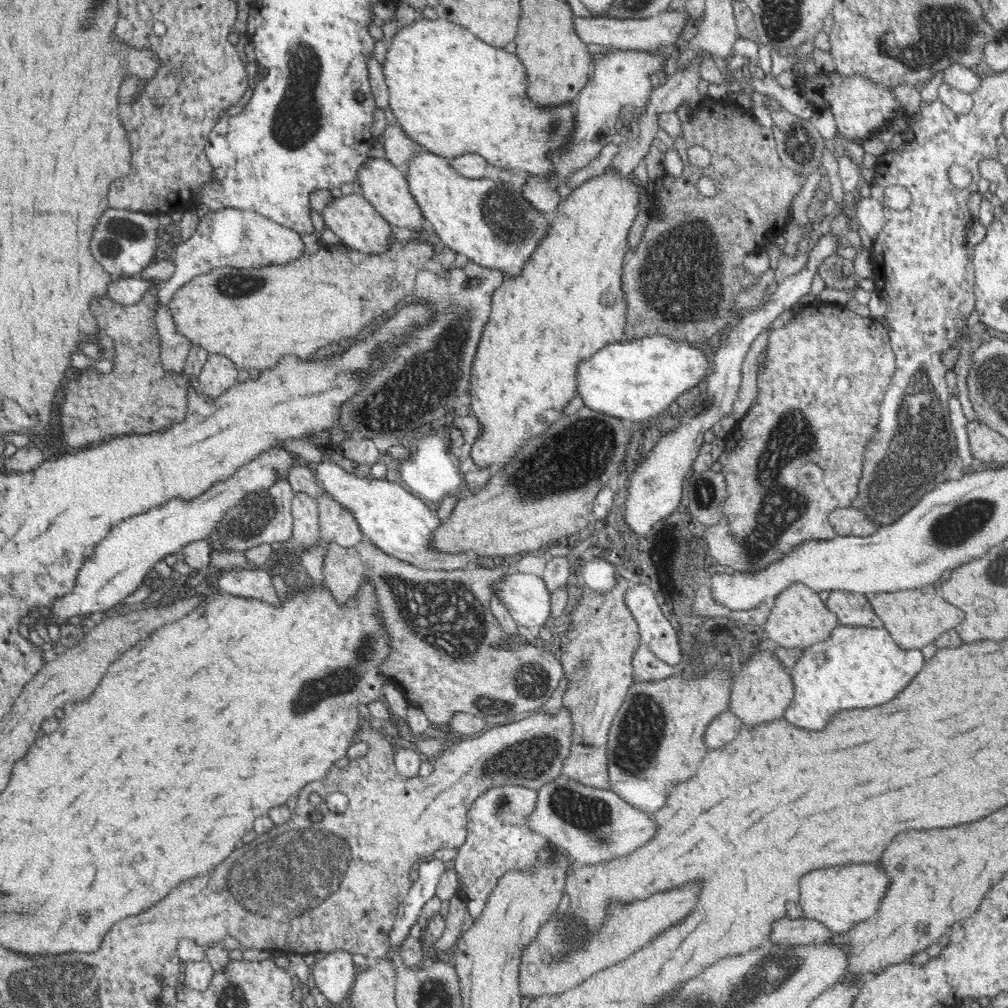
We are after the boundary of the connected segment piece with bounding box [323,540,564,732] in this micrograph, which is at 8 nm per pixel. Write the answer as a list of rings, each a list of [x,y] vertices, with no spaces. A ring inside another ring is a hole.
[[[362,540],[353,547],[343,547],[334,542],[326,543],[325,547],[324,583],[338,605],[347,603],[357,595],[364,577],[368,583],[372,583],[378,606],[386,618],[386,628],[394,636],[390,644],[392,654],[386,658],[386,664],[382,664],[384,670],[388,670],[390,678],[387,679],[400,690],[408,706],[424,712],[430,724],[445,732],[452,731],[451,718],[456,713],[466,713],[486,723],[507,725],[538,712],[554,694],[564,674],[556,652],[541,649],[525,638],[508,637],[500,621],[491,612],[492,584],[512,571],[509,563],[504,562],[493,569],[473,564],[458,570],[428,570],[390,556],[368,540]],[[472,648],[476,648],[476,658],[464,662]]]

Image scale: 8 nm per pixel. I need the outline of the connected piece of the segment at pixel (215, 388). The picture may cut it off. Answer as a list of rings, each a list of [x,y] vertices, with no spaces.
[[[210,354],[201,374],[197,376],[200,394],[207,399],[216,400],[238,383],[237,370],[230,358]]]

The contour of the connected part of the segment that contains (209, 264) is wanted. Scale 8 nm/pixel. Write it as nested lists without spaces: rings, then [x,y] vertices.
[[[221,208],[216,211],[202,210],[197,213],[196,232],[188,240],[178,240],[176,255],[172,257],[175,272],[168,281],[163,281],[156,294],[158,305],[166,305],[186,282],[206,274],[212,269],[232,267],[251,269],[268,265],[283,265],[304,254],[304,242],[291,228],[286,228],[270,218],[250,210]]]

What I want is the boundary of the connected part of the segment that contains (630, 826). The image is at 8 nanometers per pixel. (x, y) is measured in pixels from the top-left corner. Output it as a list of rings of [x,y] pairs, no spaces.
[[[561,773],[536,793],[538,803],[527,822],[537,834],[566,850],[577,864],[592,865],[628,856],[652,841],[656,834],[656,822],[644,812],[628,806],[611,789],[590,788]]]

